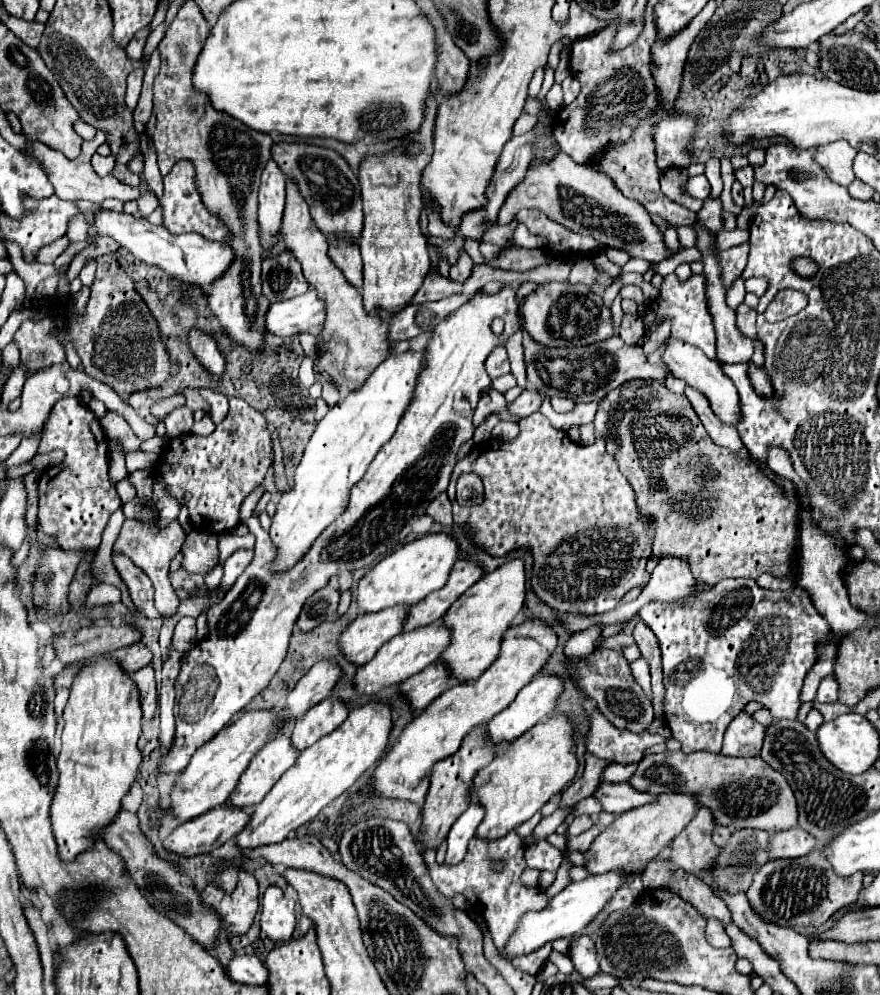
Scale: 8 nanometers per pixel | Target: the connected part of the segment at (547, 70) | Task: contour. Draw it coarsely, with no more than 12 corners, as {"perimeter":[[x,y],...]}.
{"perimeter":[[547,63],[544,67],[544,84],[540,98],[546,106],[546,92],[554,84],[554,69]]}

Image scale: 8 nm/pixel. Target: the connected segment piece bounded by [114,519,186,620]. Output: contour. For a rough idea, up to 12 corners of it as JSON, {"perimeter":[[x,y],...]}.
{"perimeter":[[126,519],[114,550],[152,580],[162,620],[180,606],[168,580],[186,532],[178,520]]}

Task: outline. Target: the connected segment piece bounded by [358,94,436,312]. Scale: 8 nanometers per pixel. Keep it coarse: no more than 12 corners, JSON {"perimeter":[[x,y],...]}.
{"perimeter":[[368,156],[358,170],[366,312],[402,310],[430,268],[418,160]]}

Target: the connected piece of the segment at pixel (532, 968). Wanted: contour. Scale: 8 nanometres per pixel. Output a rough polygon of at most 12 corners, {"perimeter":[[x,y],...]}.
{"perimeter":[[552,944],[530,954],[514,956],[514,968],[536,974],[548,960]]}

